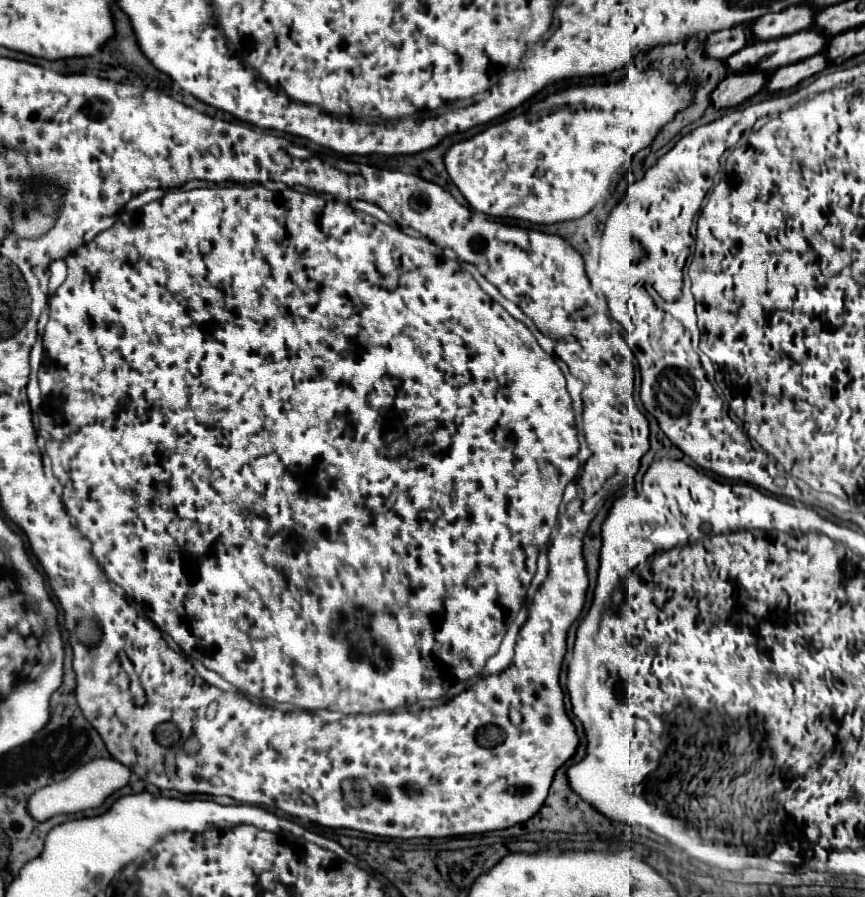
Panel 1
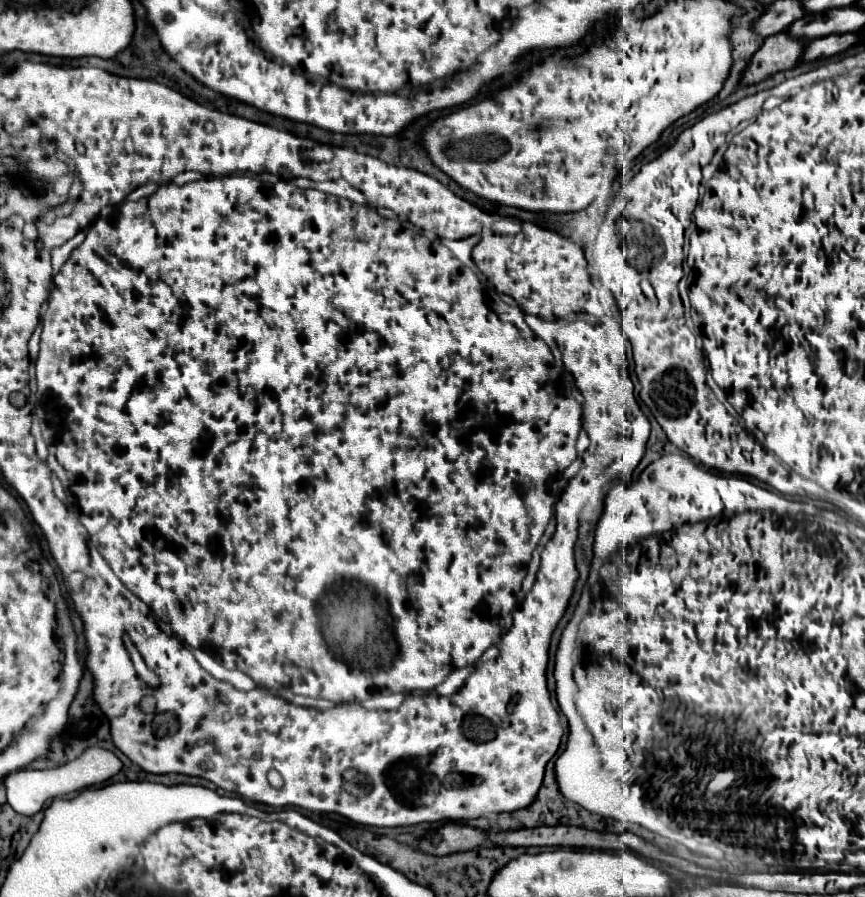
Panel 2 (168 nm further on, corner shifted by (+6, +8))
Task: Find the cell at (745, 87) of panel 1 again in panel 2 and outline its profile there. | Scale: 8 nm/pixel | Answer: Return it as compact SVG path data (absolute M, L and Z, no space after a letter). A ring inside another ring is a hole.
M787 34L765 38L765 44L753 54L749 66L743 70L741 86L763 82L781 70L793 68L801 58L803 48L805 40L795 40Z

